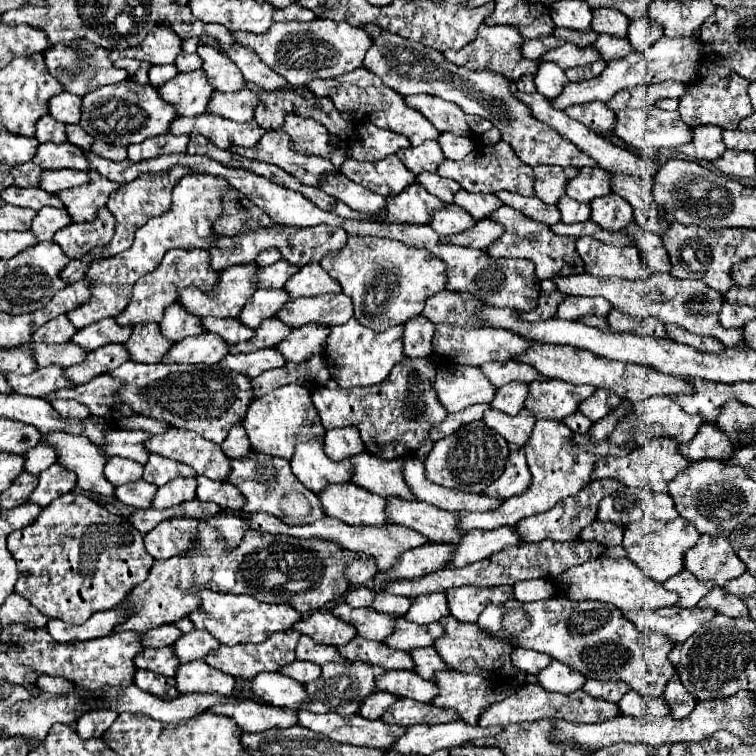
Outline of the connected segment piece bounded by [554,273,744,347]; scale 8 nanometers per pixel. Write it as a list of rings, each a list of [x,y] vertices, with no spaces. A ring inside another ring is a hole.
[[[582,273],[582,275],[570,275],[570,277],[554,277],[554,283],[558,291],[574,295],[574,297],[576,295],[588,295],[588,297],[600,295],[608,299],[614,305],[614,309],[628,313],[628,315],[658,317],[664,323],[678,323],[690,333],[718,337],[726,347],[744,345],[742,329],[724,329],[718,323],[718,311],[722,307],[722,293],[694,279],[674,279],[670,273],[652,273],[646,279],[628,281],[628,279],[618,279],[618,277],[602,279],[602,277]]]

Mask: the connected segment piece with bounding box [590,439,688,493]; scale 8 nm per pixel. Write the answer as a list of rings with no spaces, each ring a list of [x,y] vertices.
[[[658,439],[650,441],[646,447],[630,451],[626,457],[600,457],[594,467],[590,481],[600,481],[600,479],[616,479],[626,487],[640,487],[640,489],[650,489],[656,493],[666,493],[670,479],[674,479],[680,471],[688,467],[688,461],[676,451],[678,443],[670,439]]]

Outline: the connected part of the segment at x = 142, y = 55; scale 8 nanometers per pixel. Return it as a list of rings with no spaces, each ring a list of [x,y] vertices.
[[[158,25],[146,35],[146,39],[140,45],[130,47],[126,51],[110,51],[108,55],[110,55],[110,61],[116,61],[118,57],[126,55],[132,59],[148,61],[152,65],[164,65],[164,63],[174,63],[174,57],[178,57],[180,51],[182,51],[180,39],[176,37],[176,33],[172,29]]]

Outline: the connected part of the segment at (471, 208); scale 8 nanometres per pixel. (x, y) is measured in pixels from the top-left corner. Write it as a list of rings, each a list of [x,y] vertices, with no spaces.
[[[460,189],[456,195],[454,195],[454,203],[460,205],[462,209],[466,209],[476,221],[488,217],[492,211],[496,211],[502,201],[496,197],[496,195],[482,195],[482,193],[470,193],[470,191],[464,191]]]

